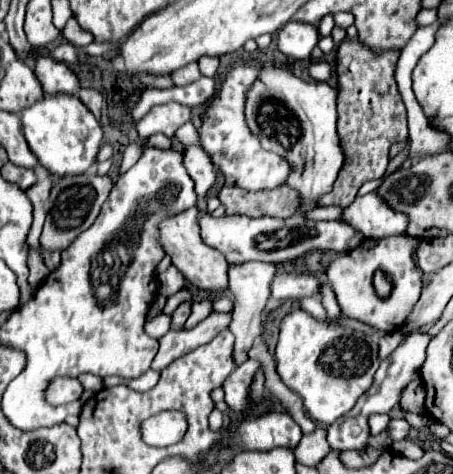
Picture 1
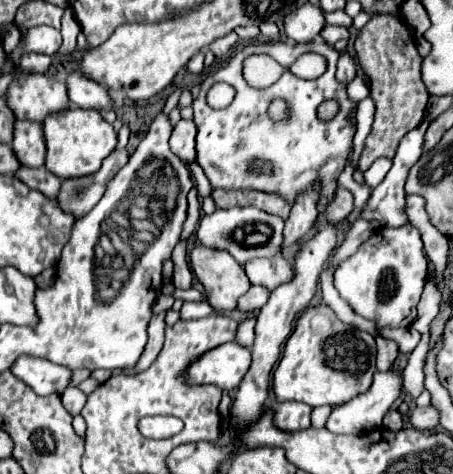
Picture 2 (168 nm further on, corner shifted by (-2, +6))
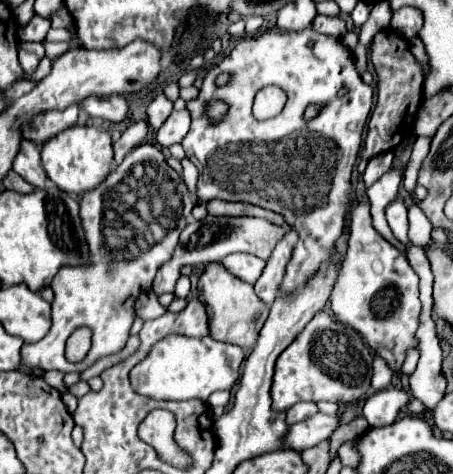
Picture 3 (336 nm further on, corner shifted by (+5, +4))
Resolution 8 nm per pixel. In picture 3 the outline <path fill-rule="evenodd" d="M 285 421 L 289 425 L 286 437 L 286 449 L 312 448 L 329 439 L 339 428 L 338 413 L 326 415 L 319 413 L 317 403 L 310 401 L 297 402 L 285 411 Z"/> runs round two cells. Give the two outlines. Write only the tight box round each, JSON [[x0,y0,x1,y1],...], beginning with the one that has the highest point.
[[285,401,319,425],[285,413,340,449]]

